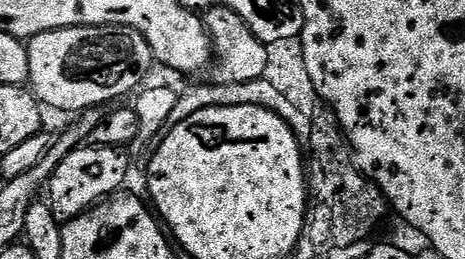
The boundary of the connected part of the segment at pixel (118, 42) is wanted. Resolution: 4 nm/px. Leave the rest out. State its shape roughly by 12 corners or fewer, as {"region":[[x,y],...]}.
{"region":[[69,27],[29,40],[39,103],[98,109],[156,63],[131,27]]}

